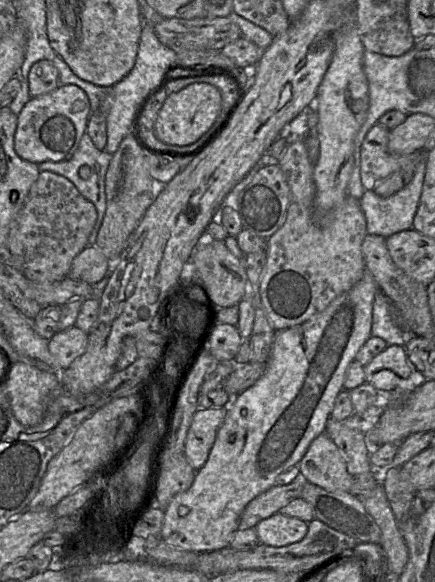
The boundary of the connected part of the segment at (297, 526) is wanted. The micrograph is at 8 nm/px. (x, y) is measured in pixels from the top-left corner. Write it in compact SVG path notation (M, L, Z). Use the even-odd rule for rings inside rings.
M278 512L261 520L254 529L261 544L283 547L301 541L307 534L308 523Z

